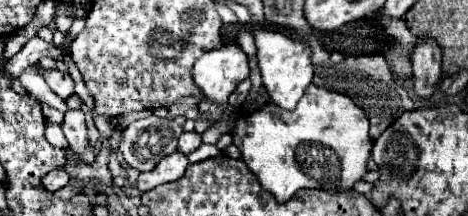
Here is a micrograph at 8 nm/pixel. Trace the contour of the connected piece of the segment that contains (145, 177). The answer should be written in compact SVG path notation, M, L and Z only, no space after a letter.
M174 152L174 154L168 154L166 158L162 158L156 168L148 170L148 172L140 172L138 180L136 180L136 186L140 192L148 192L160 184L166 184L166 182L174 182L178 178L182 178L182 174L186 172L186 166L188 166L188 156L182 154L182 152Z

